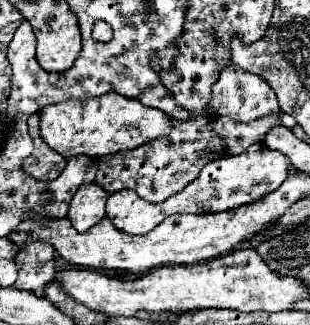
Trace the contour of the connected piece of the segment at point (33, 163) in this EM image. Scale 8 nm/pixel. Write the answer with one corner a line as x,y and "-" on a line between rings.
31,115
29,135
35,143
35,149
21,165
23,173
27,173
33,179
41,179
41,181
57,179
61,175
61,171
65,169
65,159
59,157
59,153
47,149
47,145
43,143
43,139
39,135
39,115

